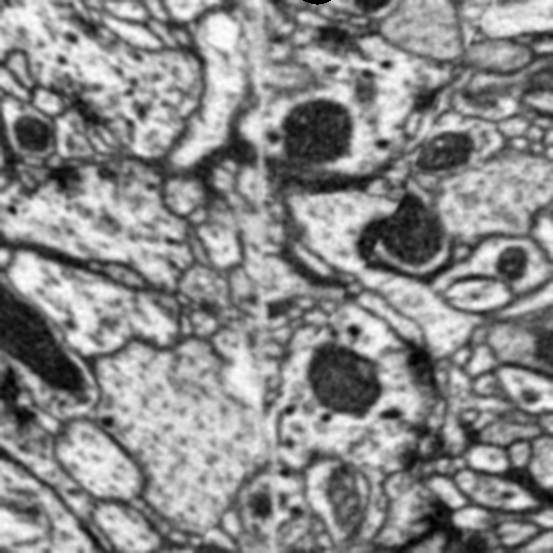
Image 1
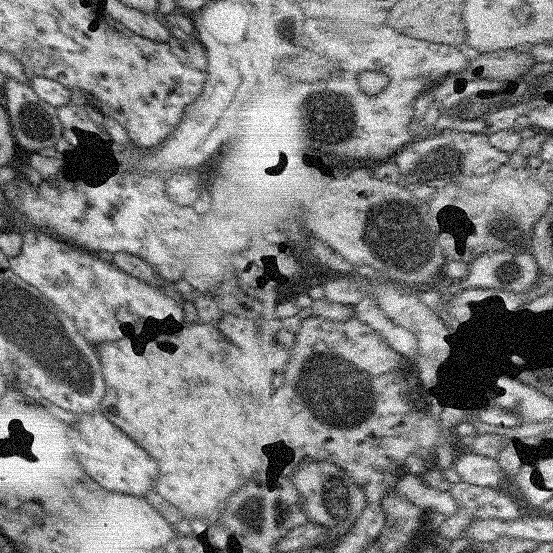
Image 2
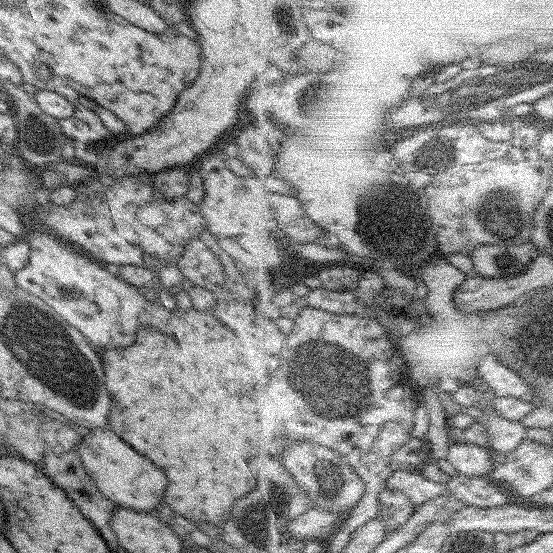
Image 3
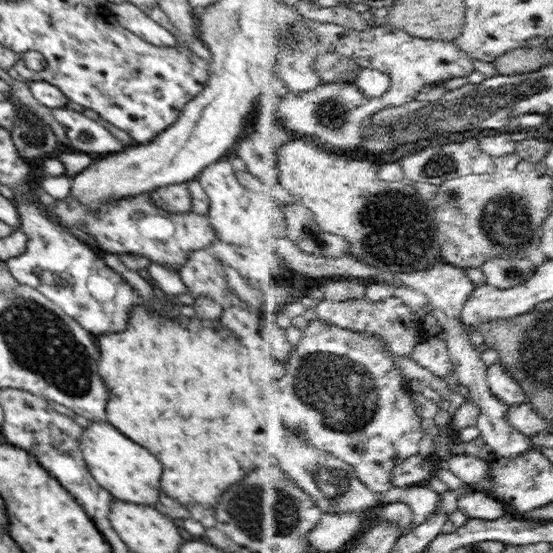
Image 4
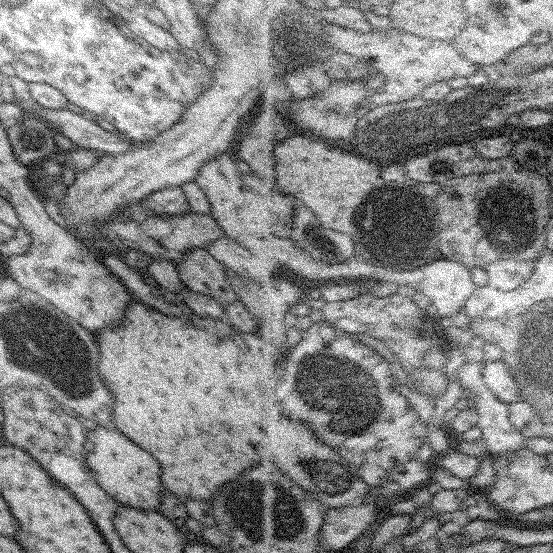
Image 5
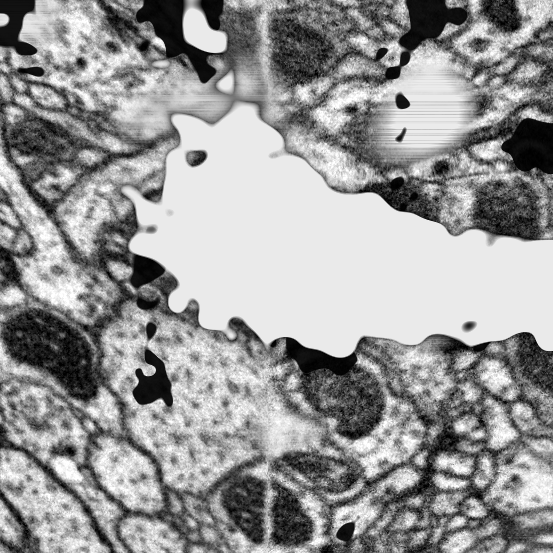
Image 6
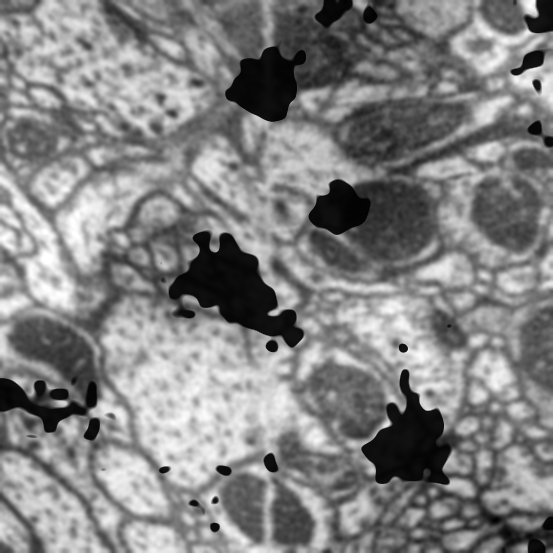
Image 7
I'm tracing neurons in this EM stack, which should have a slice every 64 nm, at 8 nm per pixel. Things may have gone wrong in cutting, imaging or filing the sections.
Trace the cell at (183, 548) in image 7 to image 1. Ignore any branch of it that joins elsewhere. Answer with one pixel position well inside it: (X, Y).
(130, 534)

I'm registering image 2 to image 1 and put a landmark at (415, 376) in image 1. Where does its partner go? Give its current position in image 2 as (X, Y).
(408, 388)

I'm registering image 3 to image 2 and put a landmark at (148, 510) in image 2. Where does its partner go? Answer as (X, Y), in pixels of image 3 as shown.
(153, 521)

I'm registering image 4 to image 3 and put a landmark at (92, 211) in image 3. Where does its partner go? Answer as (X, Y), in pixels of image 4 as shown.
(87, 200)

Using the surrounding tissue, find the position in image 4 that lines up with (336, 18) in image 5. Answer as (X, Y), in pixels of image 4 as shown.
(336, 18)

